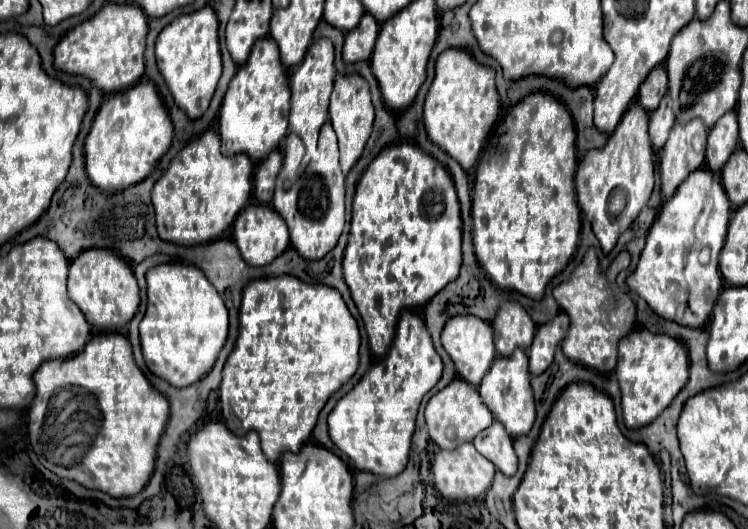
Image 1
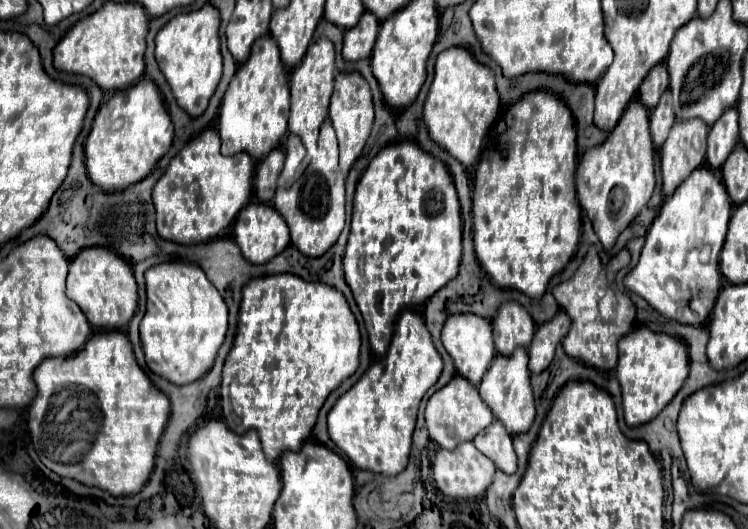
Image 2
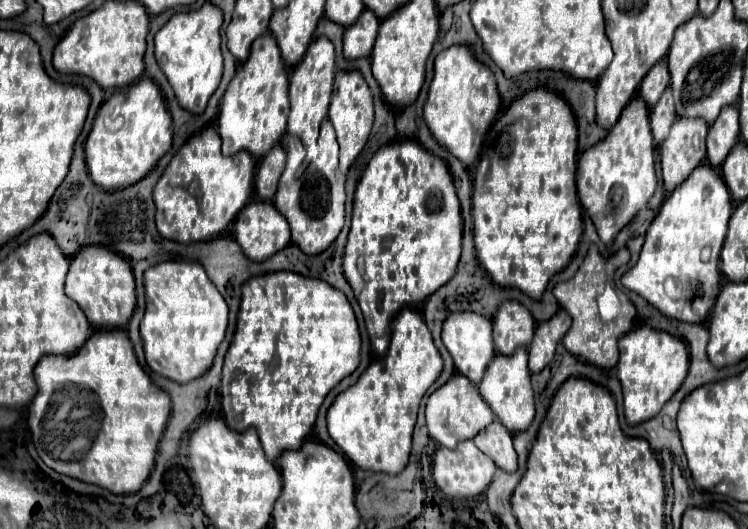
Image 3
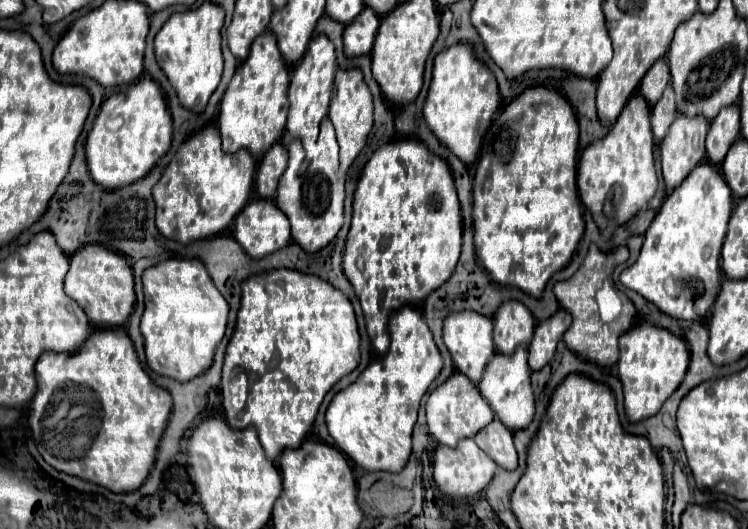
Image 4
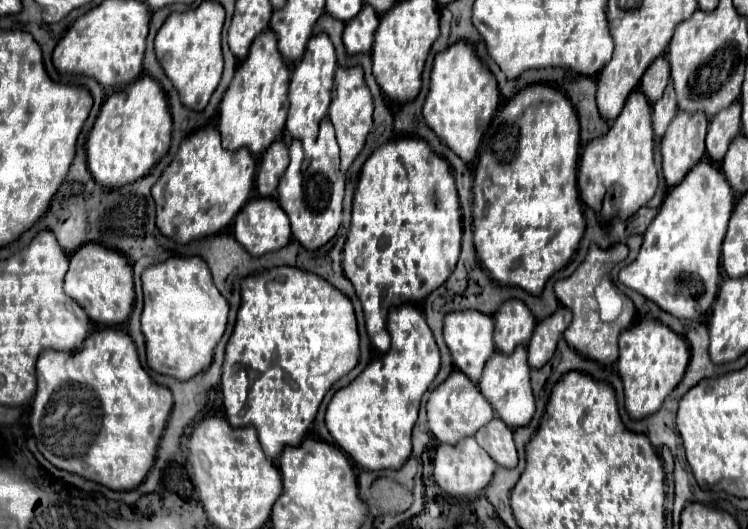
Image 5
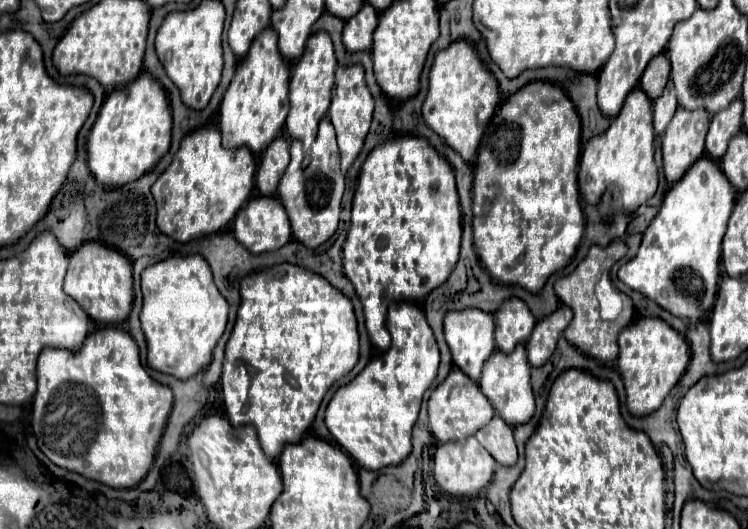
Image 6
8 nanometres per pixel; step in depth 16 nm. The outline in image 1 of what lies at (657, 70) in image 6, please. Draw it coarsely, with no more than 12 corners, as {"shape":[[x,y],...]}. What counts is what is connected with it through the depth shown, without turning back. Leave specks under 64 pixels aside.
{"shape":[[656,66],[640,86],[638,100],[656,110],[668,90],[664,66]]}

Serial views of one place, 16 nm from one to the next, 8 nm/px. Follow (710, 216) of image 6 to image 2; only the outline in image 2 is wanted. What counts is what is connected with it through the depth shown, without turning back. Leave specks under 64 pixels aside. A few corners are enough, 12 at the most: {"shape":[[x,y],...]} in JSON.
{"shape":[[710,166],[668,196],[624,286],[704,324],[732,200]]}

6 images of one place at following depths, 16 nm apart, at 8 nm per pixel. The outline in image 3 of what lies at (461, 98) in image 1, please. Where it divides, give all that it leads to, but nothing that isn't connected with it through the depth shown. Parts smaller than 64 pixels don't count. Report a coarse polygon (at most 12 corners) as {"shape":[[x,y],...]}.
{"shape":[[468,46],[436,56],[424,120],[464,166],[500,108]]}

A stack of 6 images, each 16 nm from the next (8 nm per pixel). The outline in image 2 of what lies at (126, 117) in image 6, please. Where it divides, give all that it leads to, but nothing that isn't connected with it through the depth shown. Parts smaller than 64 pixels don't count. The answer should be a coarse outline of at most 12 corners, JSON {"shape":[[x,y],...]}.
{"shape":[[144,76],[100,106],[84,146],[106,192],[150,174],[172,146]]}

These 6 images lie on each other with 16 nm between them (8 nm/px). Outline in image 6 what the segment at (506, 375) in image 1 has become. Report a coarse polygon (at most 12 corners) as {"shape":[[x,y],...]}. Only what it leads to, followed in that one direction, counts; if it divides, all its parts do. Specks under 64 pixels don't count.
{"shape":[[524,344],[494,350],[478,386],[506,424],[534,414]]}

